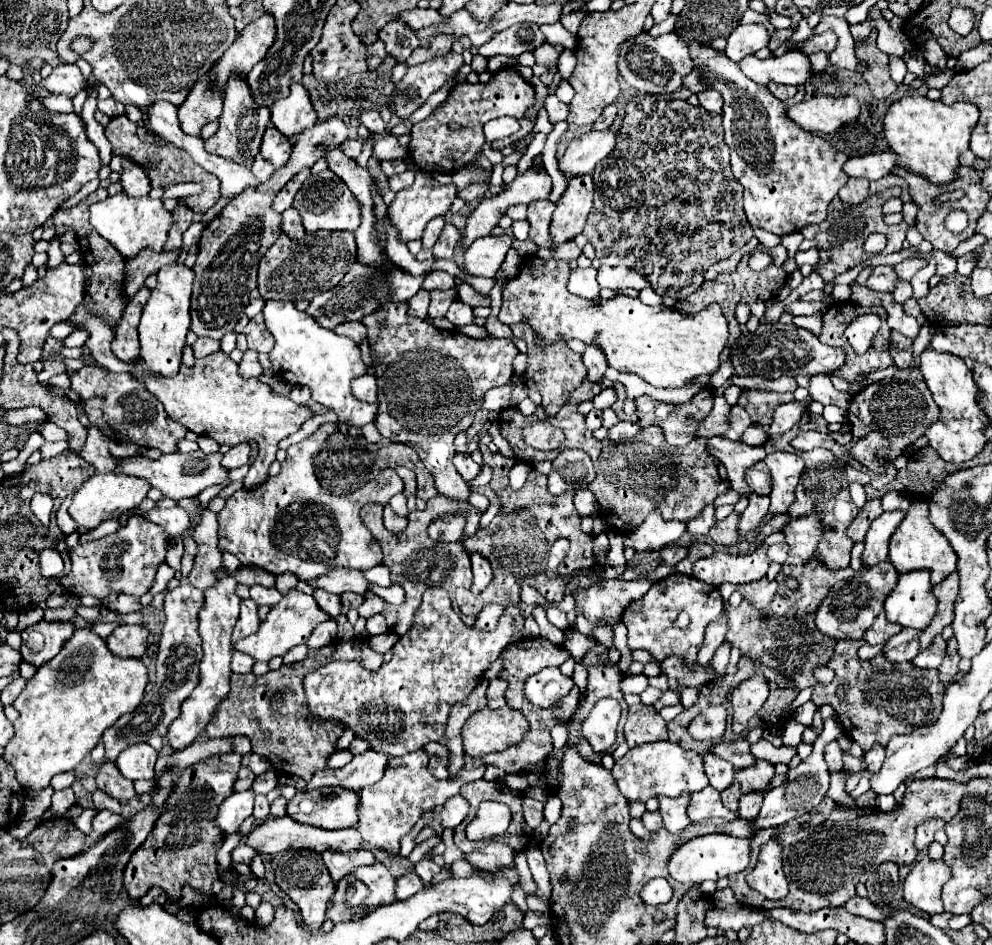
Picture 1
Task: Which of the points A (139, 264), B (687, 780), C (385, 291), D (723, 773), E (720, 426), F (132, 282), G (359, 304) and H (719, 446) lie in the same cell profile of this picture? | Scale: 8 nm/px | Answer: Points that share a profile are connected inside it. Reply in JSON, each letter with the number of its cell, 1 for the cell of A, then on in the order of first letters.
{"A":1,"B":2,"C":3,"D":4,"E":5,"F":1,"G":3,"H":6}

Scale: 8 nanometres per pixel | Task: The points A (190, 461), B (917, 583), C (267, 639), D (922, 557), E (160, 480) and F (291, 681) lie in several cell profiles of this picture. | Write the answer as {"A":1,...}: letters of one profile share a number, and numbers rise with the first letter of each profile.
{"A":1,"B":2,"C":3,"D":4,"E":1,"F":5}

